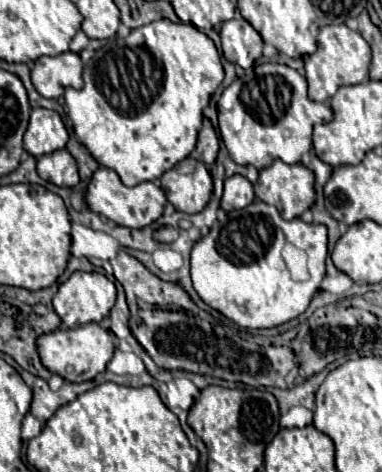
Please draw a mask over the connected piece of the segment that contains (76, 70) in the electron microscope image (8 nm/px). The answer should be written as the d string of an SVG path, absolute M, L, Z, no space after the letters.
M71 51L57 57L39 57L31 69L31 81L43 97L59 99L65 87L83 87L83 63Z

